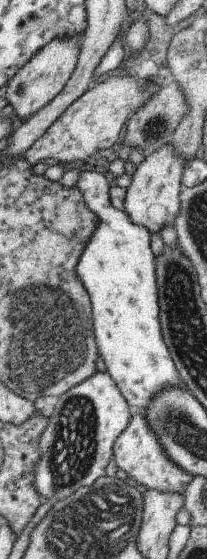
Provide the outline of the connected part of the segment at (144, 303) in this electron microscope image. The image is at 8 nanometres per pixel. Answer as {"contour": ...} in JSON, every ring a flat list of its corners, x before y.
{"contour":[[85,171,79,174,75,184,82,193,85,205,97,216,97,225,91,232,86,246,76,265,77,277,82,281,91,300,93,331,97,342,97,353,104,359,107,373,117,384,122,396,127,400,133,412,142,412,149,400,163,388,182,387,188,389,177,373,176,365,163,341,159,319,157,258,152,253,151,234,147,228,135,225,123,210,113,207,109,195,108,181,97,171]]}

